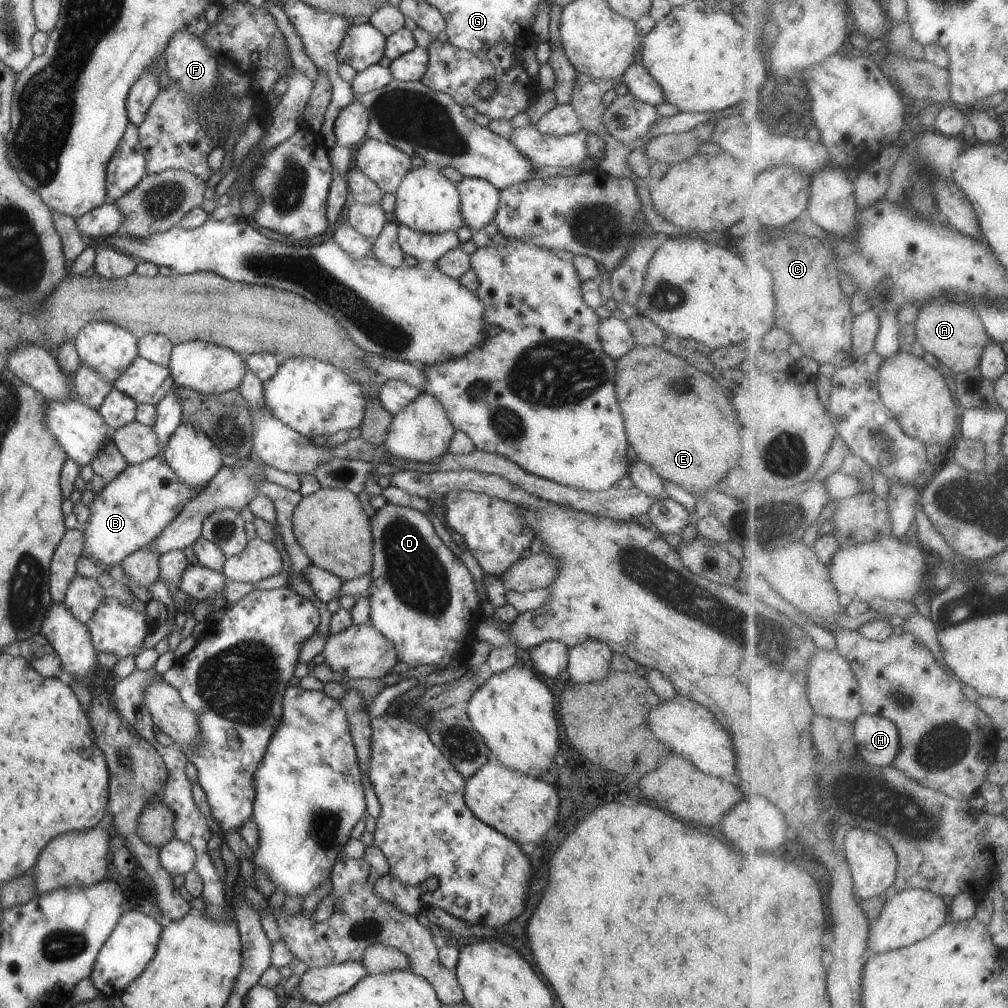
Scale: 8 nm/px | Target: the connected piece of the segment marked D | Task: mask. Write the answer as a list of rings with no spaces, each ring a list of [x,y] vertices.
[[[387,502],[370,519],[373,534],[373,569],[368,588],[370,624],[390,640],[398,660],[408,666],[432,666],[434,671],[450,666],[454,660],[466,661],[475,630],[482,622],[482,610],[474,578],[468,568],[438,537],[430,519],[412,507]]]

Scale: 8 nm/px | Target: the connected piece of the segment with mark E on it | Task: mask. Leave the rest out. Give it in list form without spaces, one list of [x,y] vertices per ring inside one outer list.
[[[635,345],[630,352],[624,354],[617,360],[616,374],[614,376],[614,388],[616,389],[616,400],[622,400],[622,416],[624,416],[624,424],[626,424],[626,432],[628,432],[627,441],[630,448],[636,452],[639,460],[647,462],[663,479],[678,484],[689,493],[706,492],[708,488],[715,488],[716,484],[724,478],[725,474],[739,467],[740,460],[740,424],[736,424],[736,412],[730,406],[728,396],[722,392],[722,388],[716,384],[716,380],[704,372],[698,372],[686,360],[671,352],[665,350],[661,346],[640,346]]]

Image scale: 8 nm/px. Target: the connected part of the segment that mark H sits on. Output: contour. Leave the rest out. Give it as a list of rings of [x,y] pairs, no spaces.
[[[864,713],[856,723],[856,738],[864,762],[890,767],[903,751],[899,724],[880,714]]]

